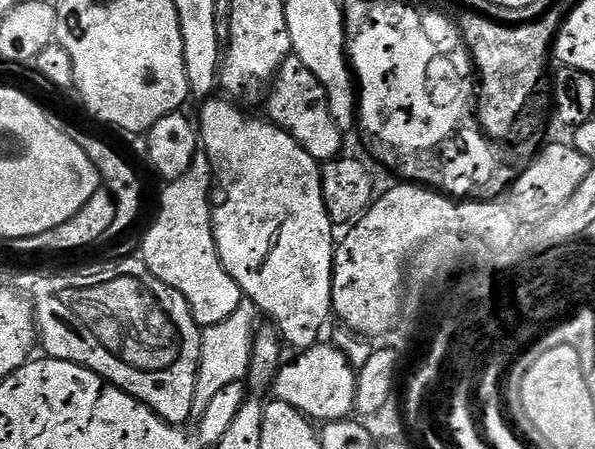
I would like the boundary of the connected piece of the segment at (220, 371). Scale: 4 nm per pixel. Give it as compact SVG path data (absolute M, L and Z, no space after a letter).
M245 298L238 306L238 310L234 310L234 314L226 318L226 322L218 322L218 326L210 326L201 331L200 369L198 370L198 386L194 386L193 417L204 416L210 402L214 402L216 395L226 390L226 386L247 381L252 347L258 331L256 319L258 319L258 313L255 304Z

